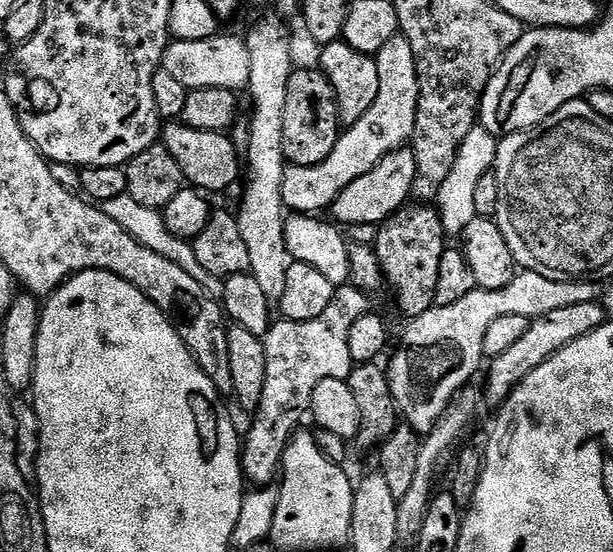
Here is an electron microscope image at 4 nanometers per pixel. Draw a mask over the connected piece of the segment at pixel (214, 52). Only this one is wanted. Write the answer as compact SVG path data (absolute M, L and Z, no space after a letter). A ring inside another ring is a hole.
M215 34L199 40L174 40L166 45L162 67L174 75L188 89L222 87L245 89L252 74L252 58L245 39L238 36Z

